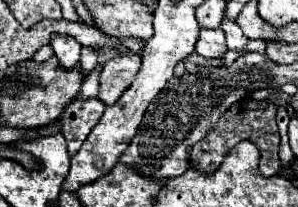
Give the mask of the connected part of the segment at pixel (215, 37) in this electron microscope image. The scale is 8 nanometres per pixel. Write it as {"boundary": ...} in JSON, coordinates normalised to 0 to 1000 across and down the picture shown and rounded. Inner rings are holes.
{"boundary":[[[671,130],[671,179],[658,208],[658,256],[678,275],[745,275],[758,256],[758,188],[745,140]]]}

